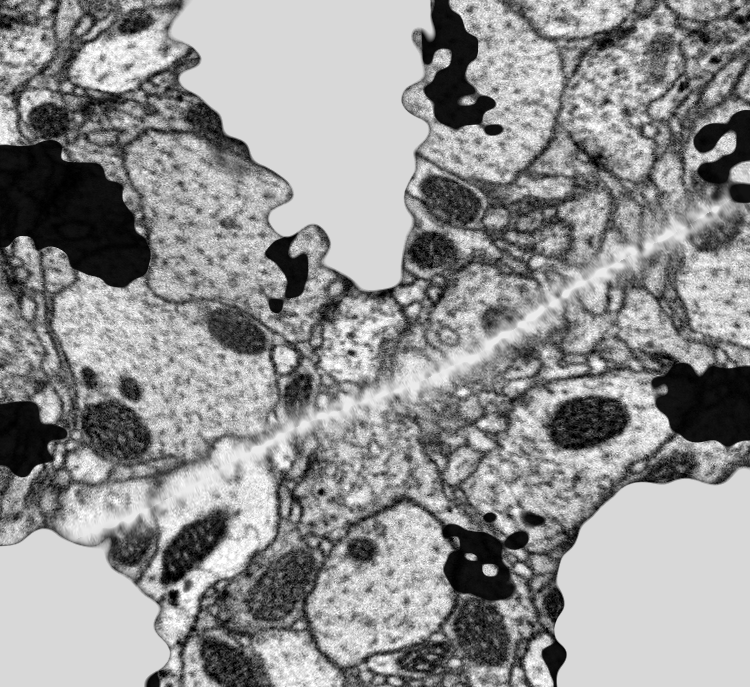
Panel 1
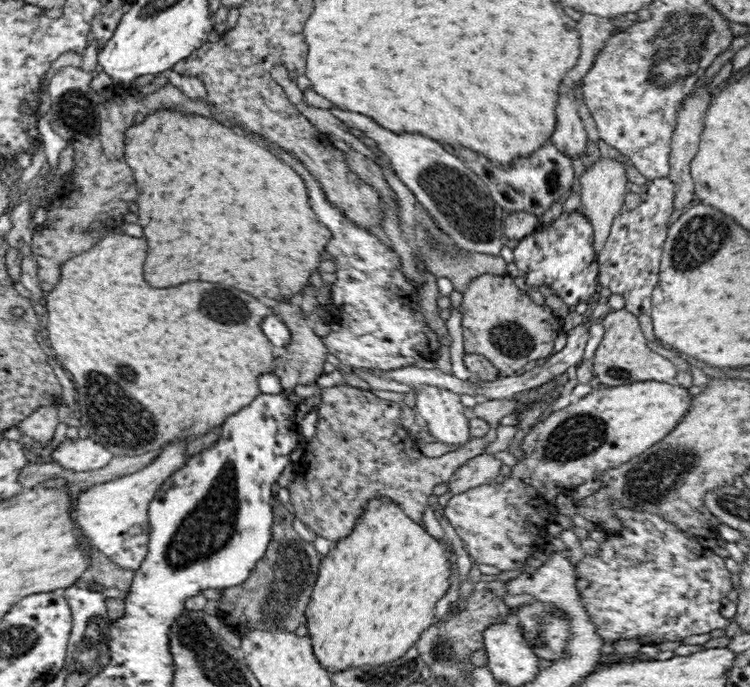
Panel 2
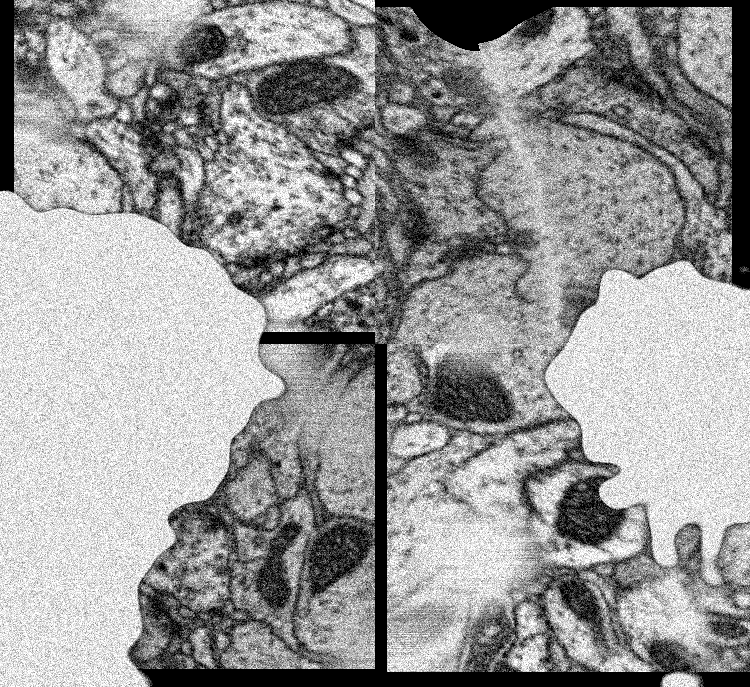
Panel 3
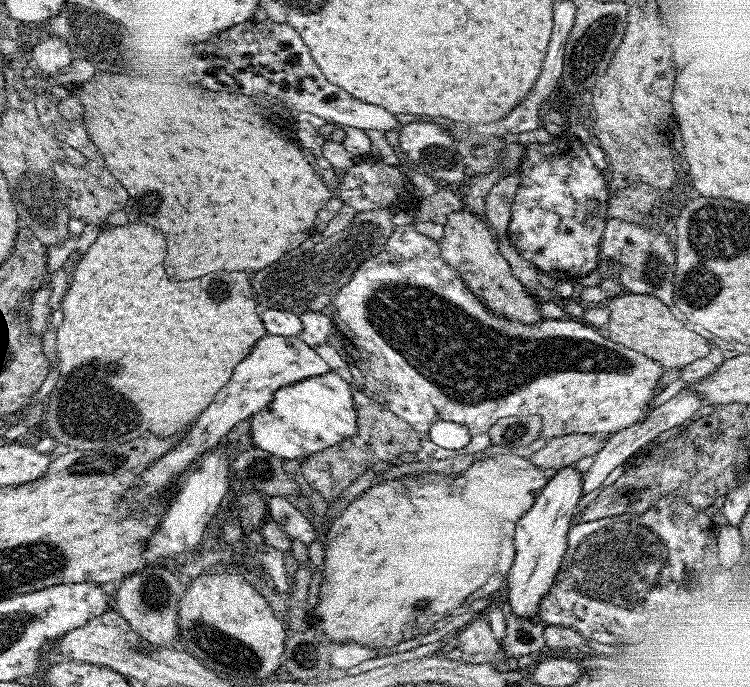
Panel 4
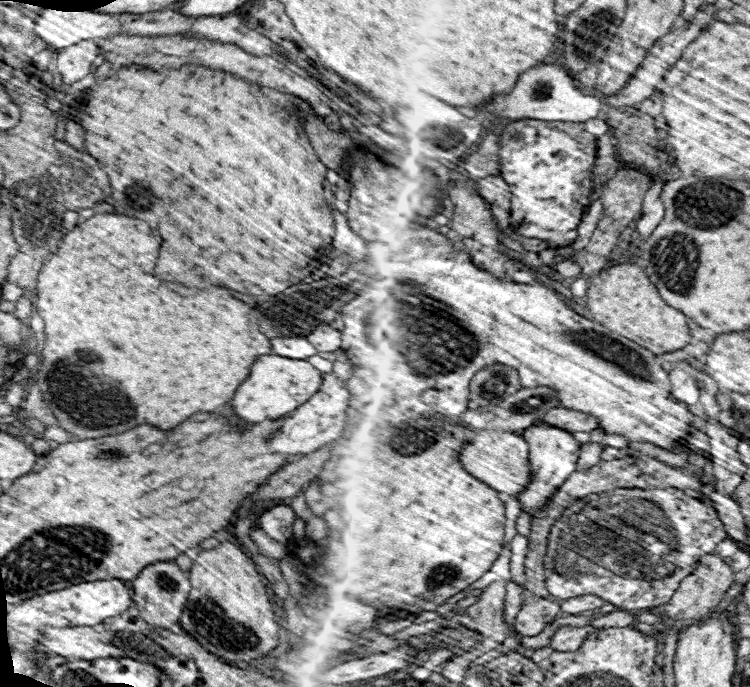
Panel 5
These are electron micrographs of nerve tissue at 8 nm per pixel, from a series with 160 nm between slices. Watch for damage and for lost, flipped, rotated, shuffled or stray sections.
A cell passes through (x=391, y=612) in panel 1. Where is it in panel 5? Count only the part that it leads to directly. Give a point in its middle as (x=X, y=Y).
(x=421, y=528)

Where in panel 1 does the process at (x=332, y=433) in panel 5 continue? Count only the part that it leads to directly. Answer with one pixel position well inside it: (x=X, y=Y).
(x=216, y=511)

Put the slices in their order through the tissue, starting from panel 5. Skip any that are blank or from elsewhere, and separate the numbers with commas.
5, 4, 3, 2, 1

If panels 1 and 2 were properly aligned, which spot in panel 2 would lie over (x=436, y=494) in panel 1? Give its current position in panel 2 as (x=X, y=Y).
(x=426, y=516)

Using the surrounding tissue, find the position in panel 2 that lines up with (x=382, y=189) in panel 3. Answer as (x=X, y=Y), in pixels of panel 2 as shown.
(x=35, y=155)

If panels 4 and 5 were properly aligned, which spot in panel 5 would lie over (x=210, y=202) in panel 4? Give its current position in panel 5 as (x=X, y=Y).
(x=211, y=218)

